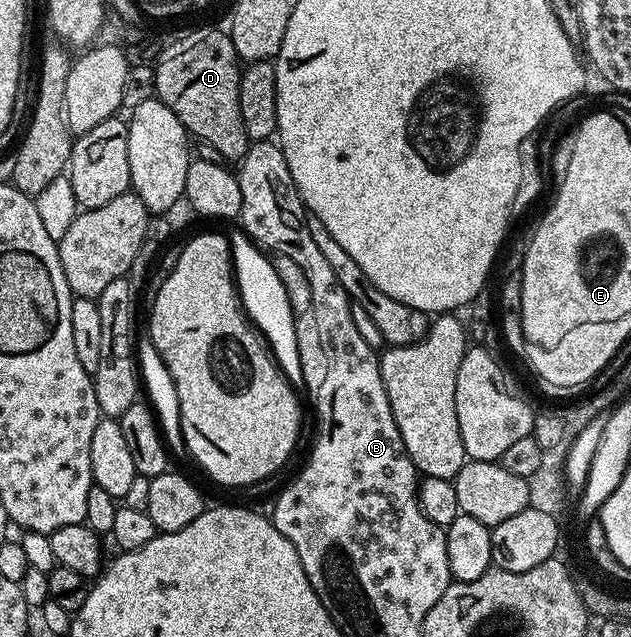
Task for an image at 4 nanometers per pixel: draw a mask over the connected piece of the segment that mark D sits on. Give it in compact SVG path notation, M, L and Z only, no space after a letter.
M198 28L187 36L182 36L178 41L174 40L169 45L154 68L156 74L156 96L164 101L168 110L180 118L180 122L186 127L187 133L195 141L208 143L214 146L222 155L223 161L241 161L246 151L250 149L251 141L244 130L242 111L240 110L240 86L242 72L240 61L234 44L225 31L218 28Z

